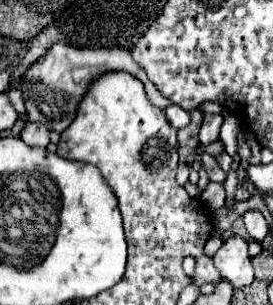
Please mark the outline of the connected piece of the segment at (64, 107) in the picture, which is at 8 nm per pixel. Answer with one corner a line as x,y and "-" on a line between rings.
52,45
46,55
34,63
24,79
18,83
18,89
24,95
24,103
26,103
26,115
28,121
44,121
50,129
62,133
76,117
78,105
84,99
86,91
90,89
90,85
94,83
96,77
108,73
108,71
126,71
132,73
136,79
140,79
146,87
146,95
150,97
150,101
160,107
166,109
172,105
170,99
166,99
156,87
154,83
146,77
144,69
132,59
128,49
120,49
120,47
112,47
112,49
78,49
78,47
70,47
70,45

